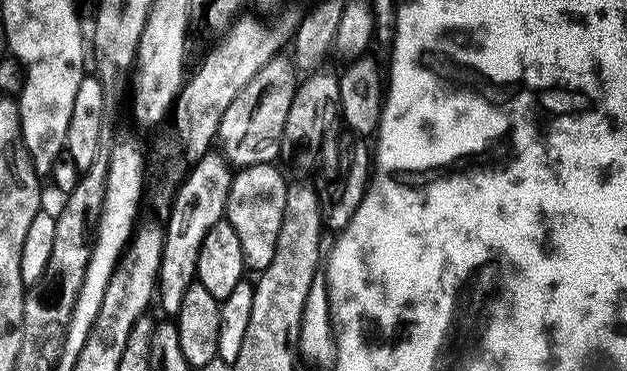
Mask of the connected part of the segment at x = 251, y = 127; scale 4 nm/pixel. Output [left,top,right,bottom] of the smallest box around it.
[217,54,299,168]

